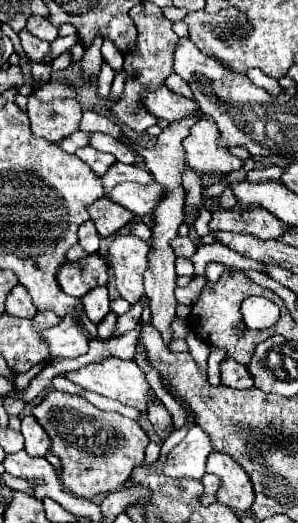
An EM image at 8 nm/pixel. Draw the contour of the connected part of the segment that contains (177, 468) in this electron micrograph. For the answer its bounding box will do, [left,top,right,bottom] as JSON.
[163,427,213,479]

